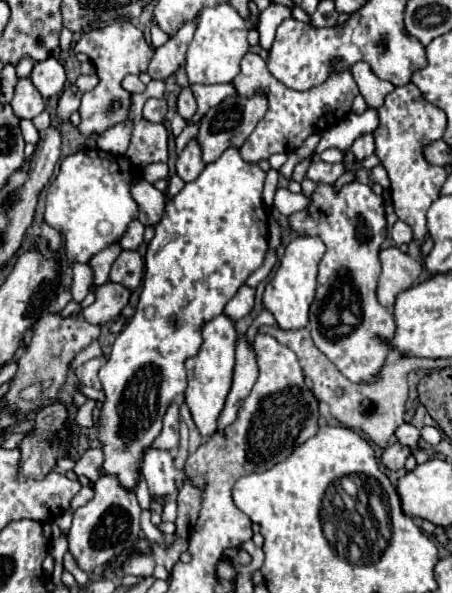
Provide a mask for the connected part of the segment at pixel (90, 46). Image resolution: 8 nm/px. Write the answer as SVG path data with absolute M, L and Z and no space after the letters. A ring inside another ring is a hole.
M112 22L112 24L106 24L104 28L94 28L86 34L82 34L82 38L74 44L74 50L88 54L90 60L96 64L96 74L100 76L100 84L92 92L84 92L84 96L82 96L82 106L80 106L82 120L78 124L78 130L84 136L100 134L108 126L118 124L128 116L130 94L122 88L120 82L126 74L146 72L146 68L154 56L154 50L146 44L144 34L130 22ZM112 100L120 102L120 108L114 112L112 112Z

